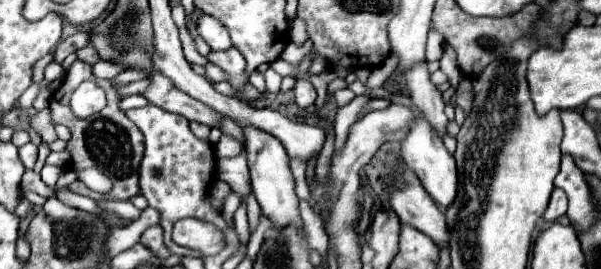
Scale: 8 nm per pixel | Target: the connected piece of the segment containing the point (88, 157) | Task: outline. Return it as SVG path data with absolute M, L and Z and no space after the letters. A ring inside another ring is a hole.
M74 61L72 67L66 73L66 79L62 81L62 85L52 93L50 97L50 113L52 113L52 121L54 123L62 123L72 131L72 137L68 141L68 151L72 153L70 159L70 169L74 171L82 171L88 167L96 167L100 169L110 181L112 181L112 191L106 195L100 195L96 191L90 189L72 189L80 195L88 195L94 201L102 199L102 197L110 197L110 199L130 199L134 195L138 195L138 167L140 167L140 159L142 159L142 151L144 151L144 135L140 133L140 129L130 123L130 119L124 115L124 111L120 109L120 101L122 97L118 95L118 85L112 85L110 79L98 79L92 73L92 65L84 63L84 61ZM82 81L94 81L96 85L100 85L106 91L108 97L108 105L106 109L102 109L98 115L92 115L88 119L78 119L72 109L70 109L70 97L74 93L74 89L82 83Z

